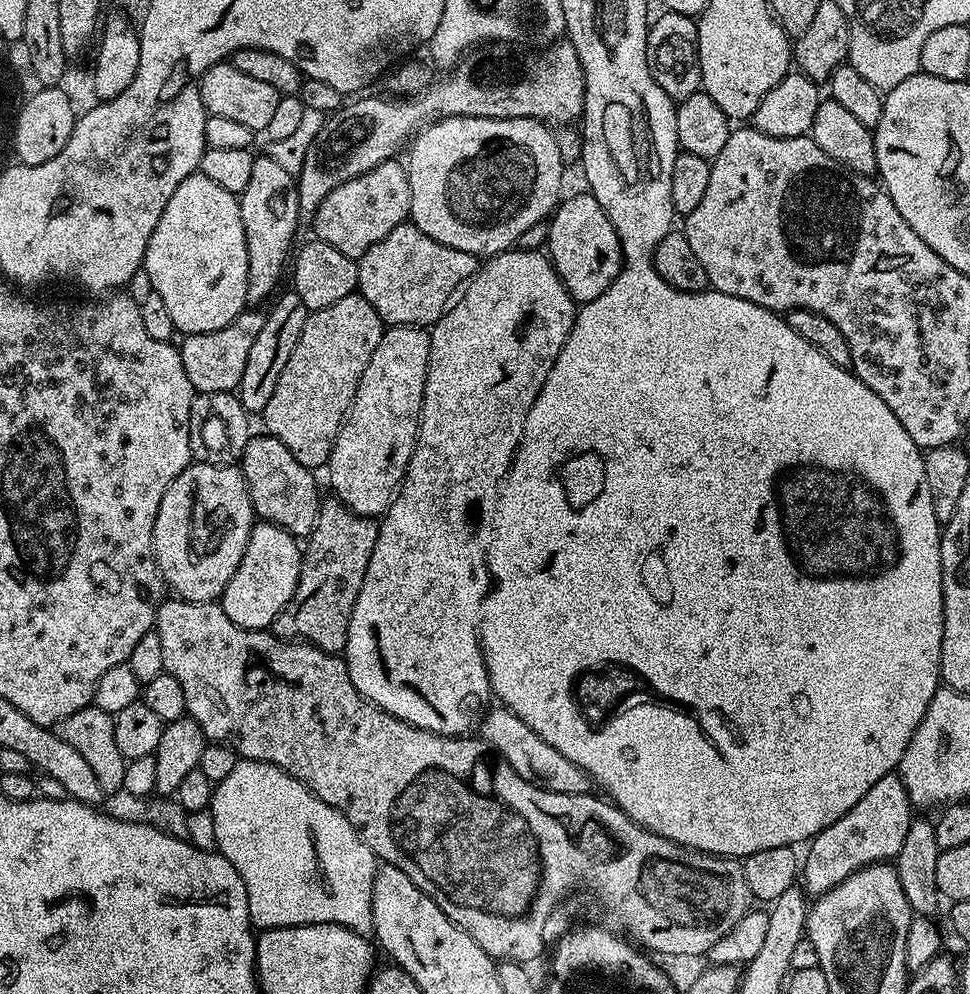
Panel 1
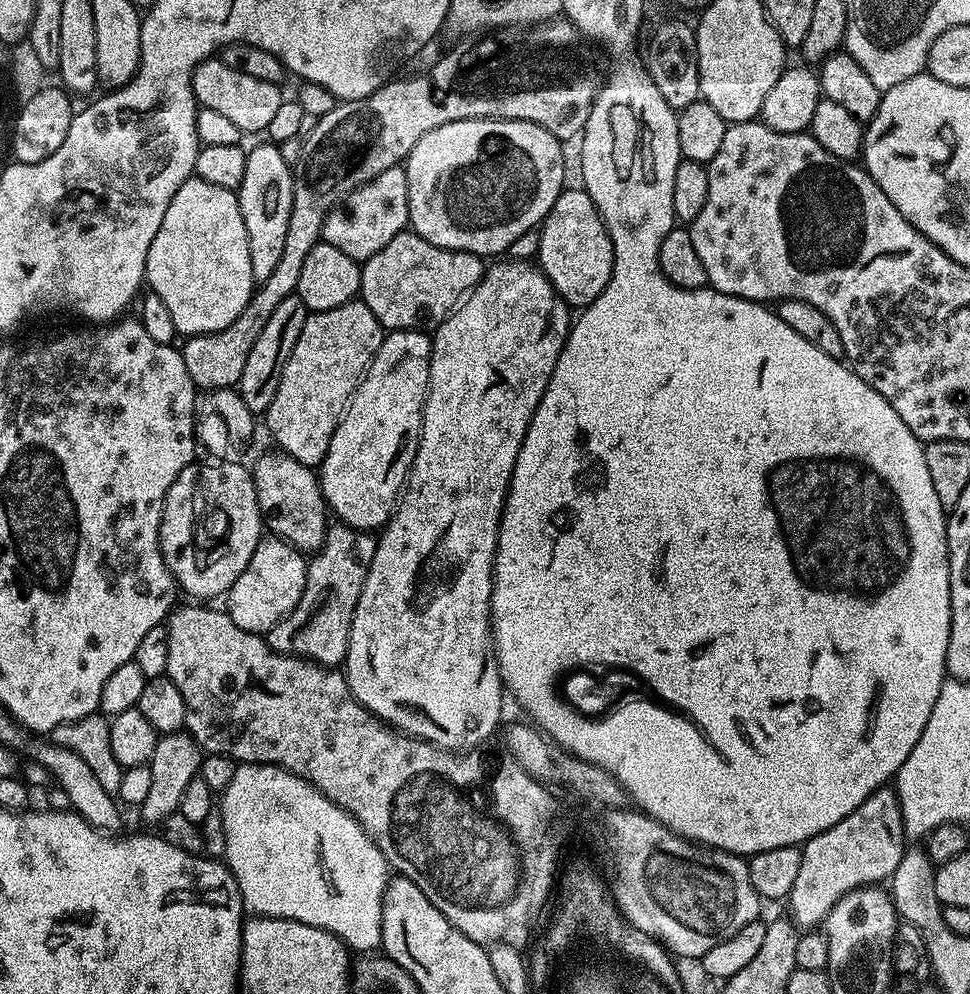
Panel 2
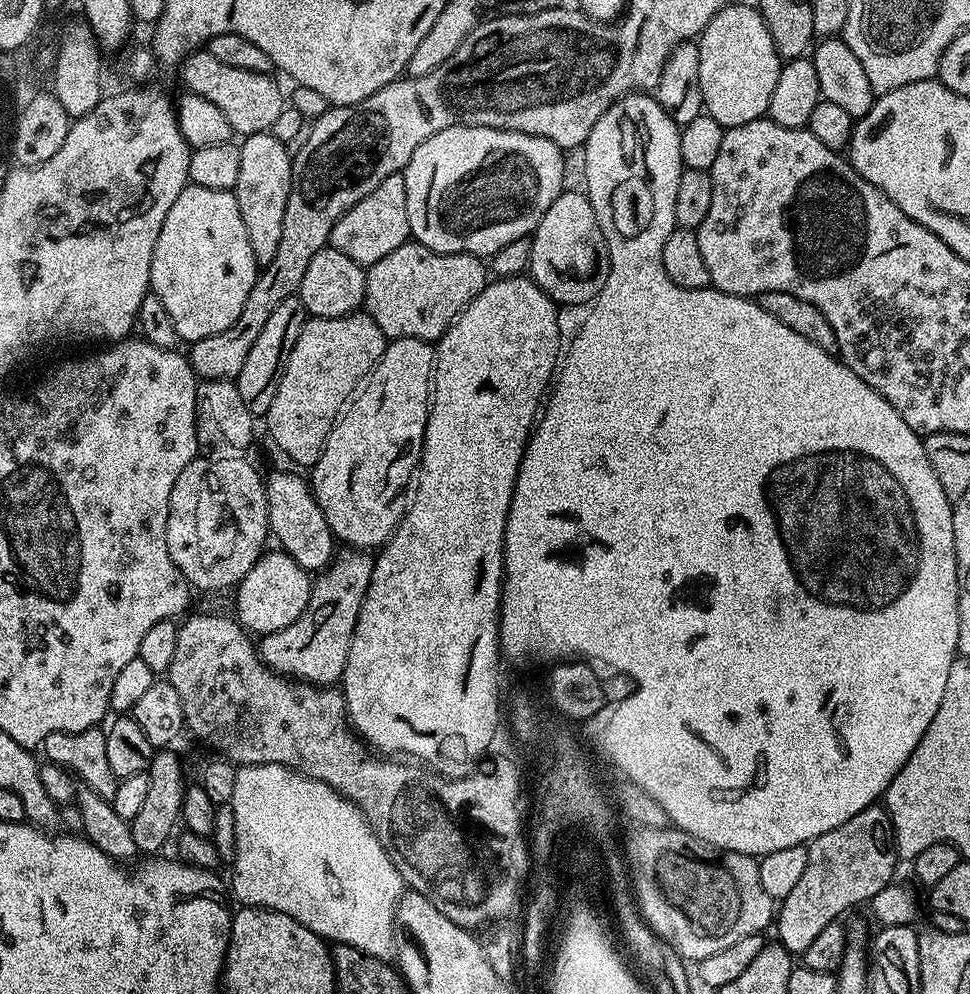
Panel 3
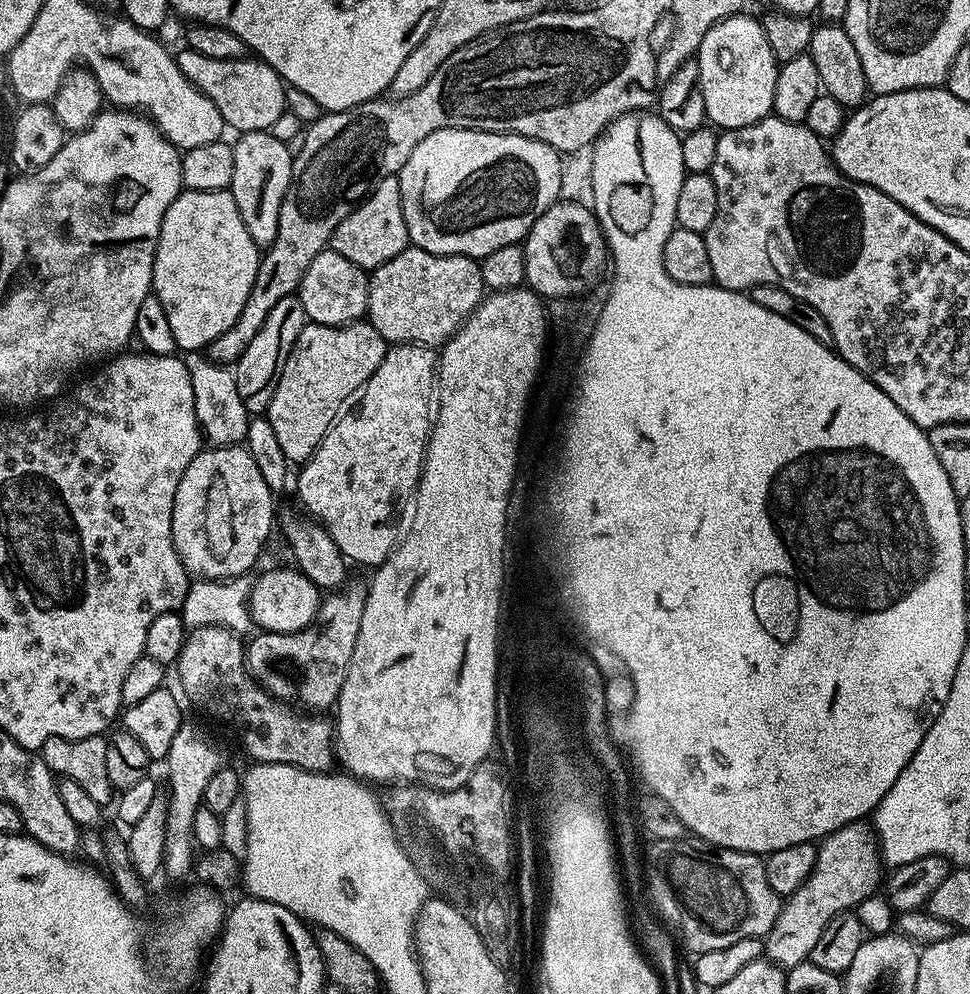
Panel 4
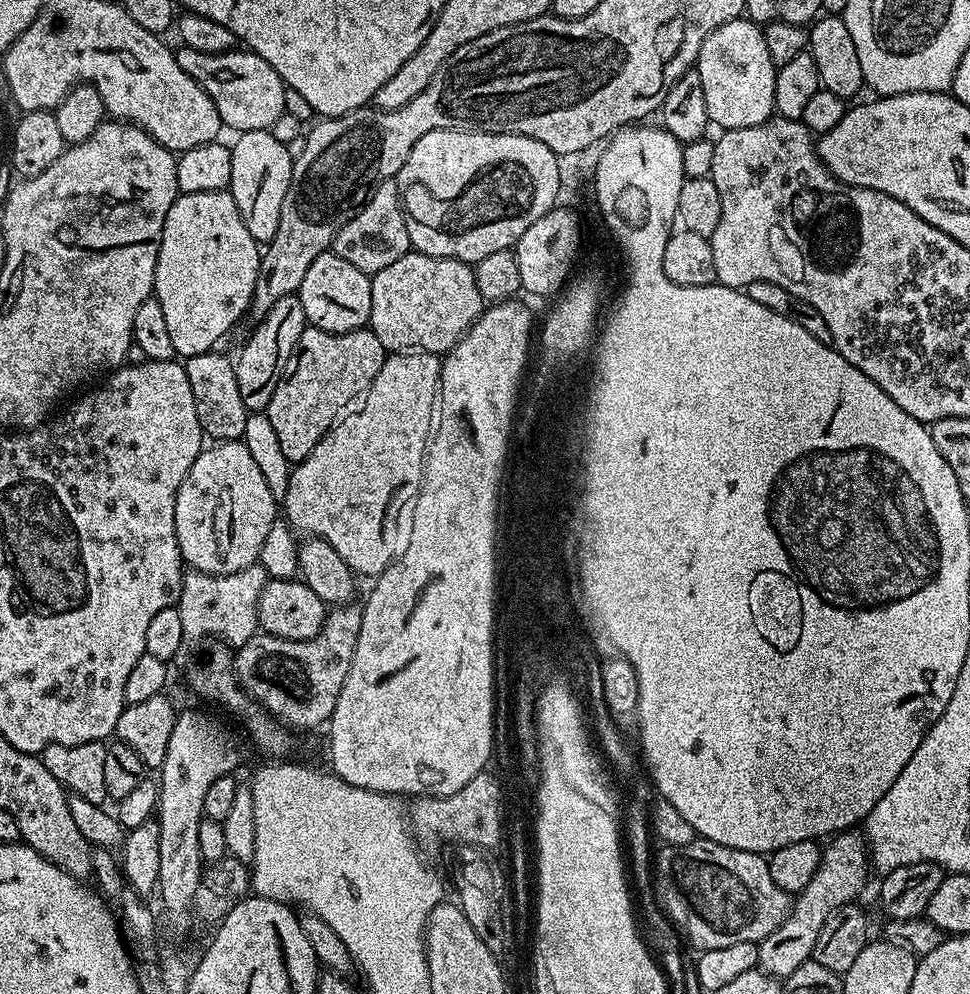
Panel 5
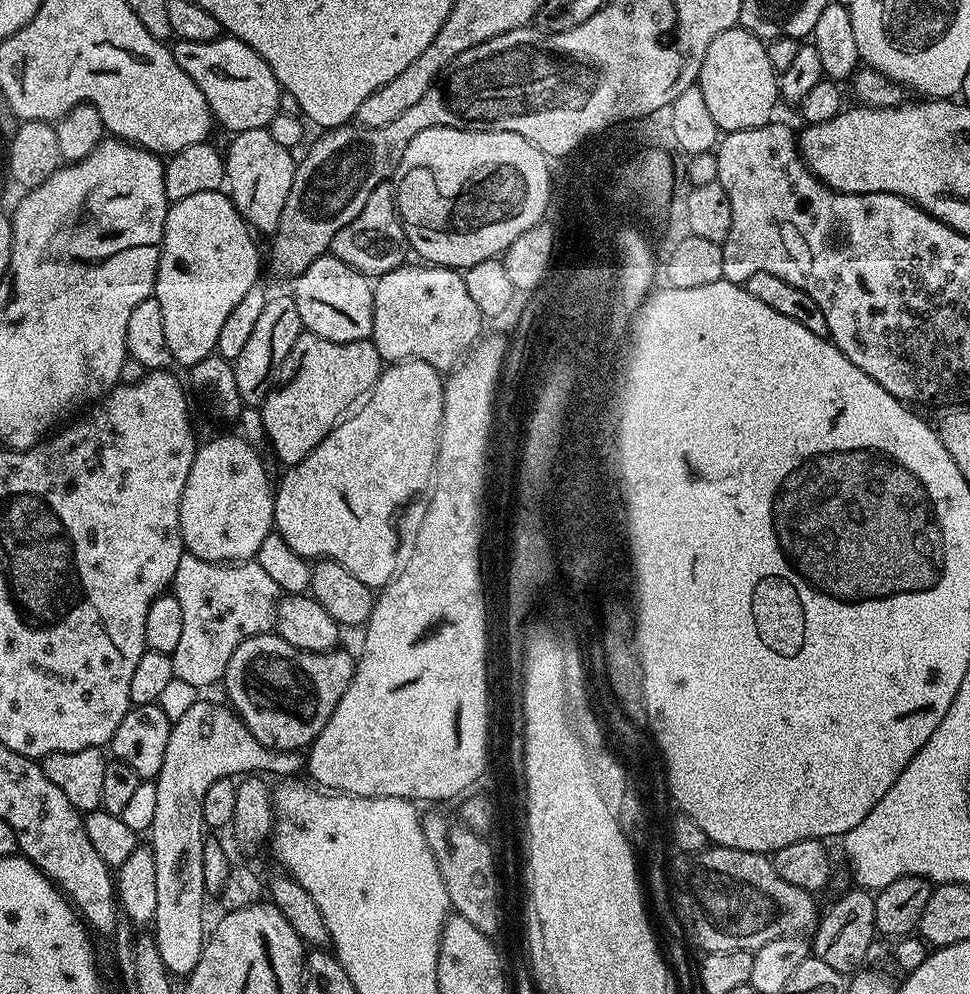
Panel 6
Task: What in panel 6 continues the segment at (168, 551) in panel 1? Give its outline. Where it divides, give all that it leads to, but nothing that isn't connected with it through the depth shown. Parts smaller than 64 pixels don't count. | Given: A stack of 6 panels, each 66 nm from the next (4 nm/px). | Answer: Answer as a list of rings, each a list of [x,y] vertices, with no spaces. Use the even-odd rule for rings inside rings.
[[[220,436],[209,444],[201,443],[180,499],[180,537],[184,540],[186,552],[214,564],[251,561],[258,546],[262,546],[269,532],[273,531],[273,495],[273,481],[268,481],[268,472],[259,454],[246,441],[236,436]]]

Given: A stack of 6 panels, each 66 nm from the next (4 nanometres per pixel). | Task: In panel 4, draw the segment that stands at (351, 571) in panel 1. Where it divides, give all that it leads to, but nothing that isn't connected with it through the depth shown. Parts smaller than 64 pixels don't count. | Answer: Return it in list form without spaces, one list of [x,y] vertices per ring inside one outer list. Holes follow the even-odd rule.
[[[363,579],[350,580],[321,599],[316,619],[310,626],[297,632],[261,631],[256,634],[260,636],[247,641],[248,671],[252,679],[271,696],[297,705],[305,704],[308,710],[331,709],[339,701],[350,670],[354,642],[358,642],[358,626],[362,622],[362,610],[366,610],[368,597],[368,586]]]

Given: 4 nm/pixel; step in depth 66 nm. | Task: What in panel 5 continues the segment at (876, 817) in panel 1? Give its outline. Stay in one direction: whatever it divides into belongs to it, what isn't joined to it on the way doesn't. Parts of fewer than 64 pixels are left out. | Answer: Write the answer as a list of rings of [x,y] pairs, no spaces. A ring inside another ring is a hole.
[[[849,830],[833,835],[820,853],[820,866],[809,885],[795,897],[788,916],[767,936],[761,940],[759,971],[769,976],[783,978],[794,974],[802,962],[812,959],[812,951],[818,942],[818,934],[822,934],[822,926],[831,918],[836,909],[843,904],[851,904],[856,895],[868,884],[868,868],[870,872],[870,849],[863,835],[855,836]]]

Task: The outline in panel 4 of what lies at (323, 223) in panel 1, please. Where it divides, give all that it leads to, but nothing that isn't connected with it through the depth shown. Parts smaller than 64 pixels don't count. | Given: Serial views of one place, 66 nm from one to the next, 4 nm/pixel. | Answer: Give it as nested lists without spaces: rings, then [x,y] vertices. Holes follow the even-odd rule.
[[[399,175],[386,178],[343,222],[336,227],[330,241],[331,251],[350,258],[354,266],[371,270],[390,262],[404,248],[409,247],[406,218],[402,210]]]

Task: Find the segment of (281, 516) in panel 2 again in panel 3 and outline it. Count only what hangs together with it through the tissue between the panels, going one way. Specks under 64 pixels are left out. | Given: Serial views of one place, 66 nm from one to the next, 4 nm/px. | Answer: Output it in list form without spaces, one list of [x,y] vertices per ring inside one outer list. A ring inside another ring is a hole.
[[[276,472],[267,477],[264,485],[268,507],[268,531],[279,547],[310,574],[319,574],[334,559],[334,537],[318,502],[312,493],[311,483],[296,472]]]

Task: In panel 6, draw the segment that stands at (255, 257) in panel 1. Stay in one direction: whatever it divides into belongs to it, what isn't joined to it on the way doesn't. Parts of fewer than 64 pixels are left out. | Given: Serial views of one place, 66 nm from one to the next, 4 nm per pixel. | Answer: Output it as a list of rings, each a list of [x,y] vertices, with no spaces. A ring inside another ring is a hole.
[[[267,128],[237,132],[231,137],[232,145],[224,156],[224,178],[227,195],[231,196],[232,204],[240,211],[240,216],[247,222],[253,233],[268,232],[275,234],[278,222],[282,218],[282,206],[286,206],[286,198],[290,195],[290,186],[294,182],[296,164],[291,160],[288,149],[278,146],[274,138],[270,138]]]

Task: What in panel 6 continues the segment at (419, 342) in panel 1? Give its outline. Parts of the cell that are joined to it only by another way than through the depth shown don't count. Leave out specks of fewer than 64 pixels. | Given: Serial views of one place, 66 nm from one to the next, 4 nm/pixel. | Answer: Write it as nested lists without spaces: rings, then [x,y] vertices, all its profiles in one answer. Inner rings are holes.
[[[421,360],[389,363],[363,403],[347,418],[341,419],[331,434],[302,458],[302,462],[291,465],[280,484],[278,480],[275,485],[272,522],[286,546],[298,556],[338,562],[366,587],[383,588],[398,568],[396,528],[392,518],[407,500],[424,487],[425,491],[433,479],[443,409],[444,380],[438,369]]]

